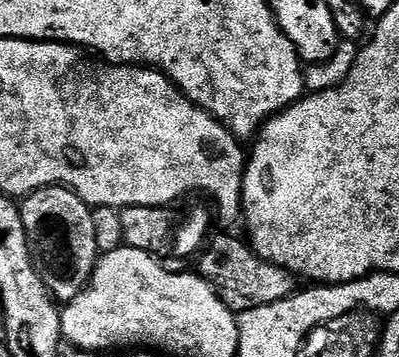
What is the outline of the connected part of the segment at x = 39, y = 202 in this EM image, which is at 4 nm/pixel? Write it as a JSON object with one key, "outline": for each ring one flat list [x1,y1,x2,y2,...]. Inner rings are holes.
{"outline":[[64,185,38,189,21,202,22,222,32,255,32,263,50,296,59,303,69,303,86,289,98,266,100,252,96,243,93,208,80,195]]}

